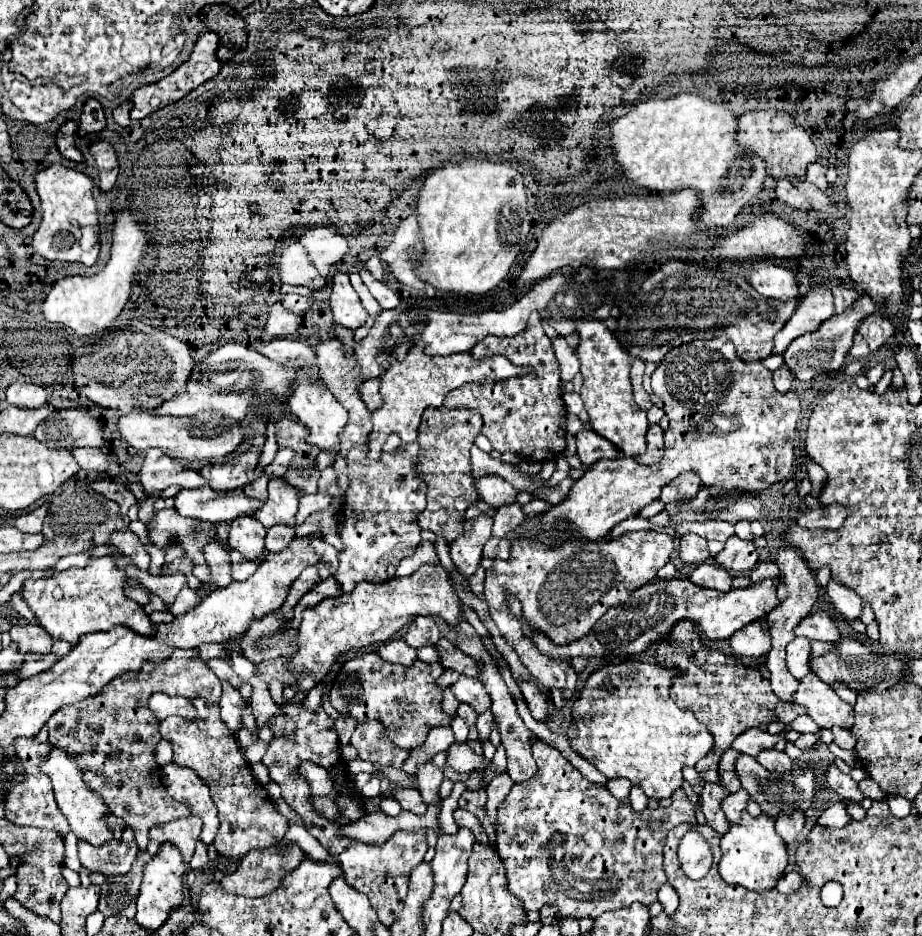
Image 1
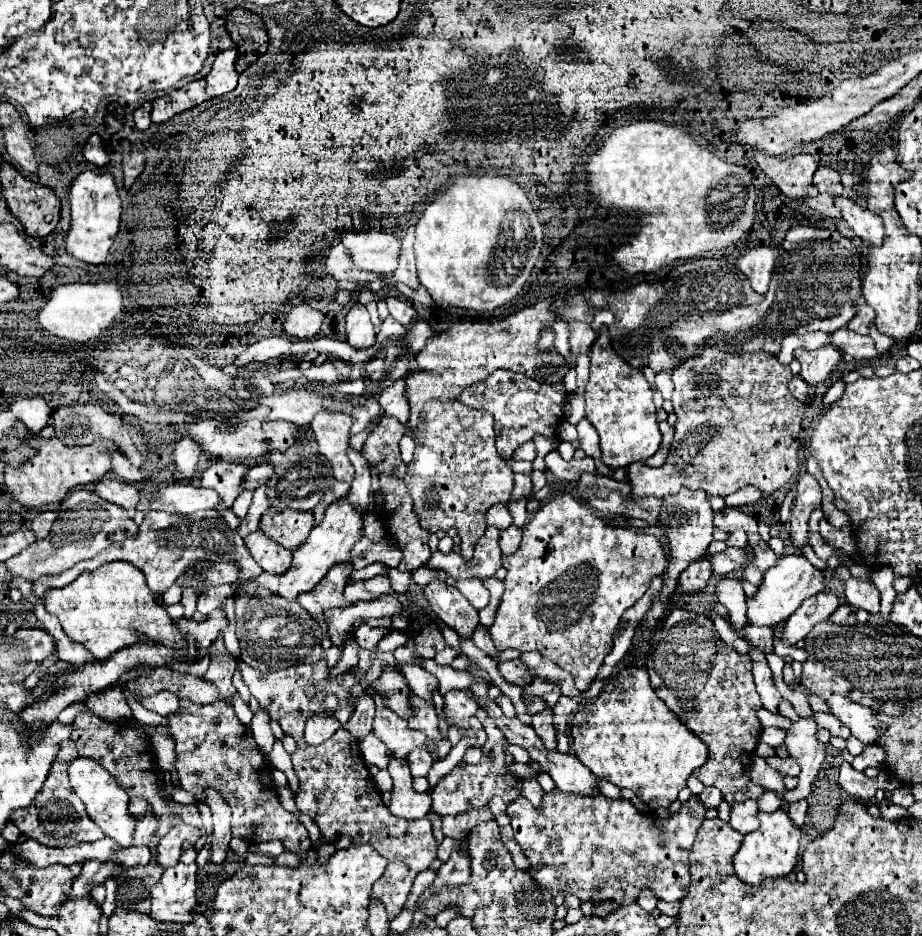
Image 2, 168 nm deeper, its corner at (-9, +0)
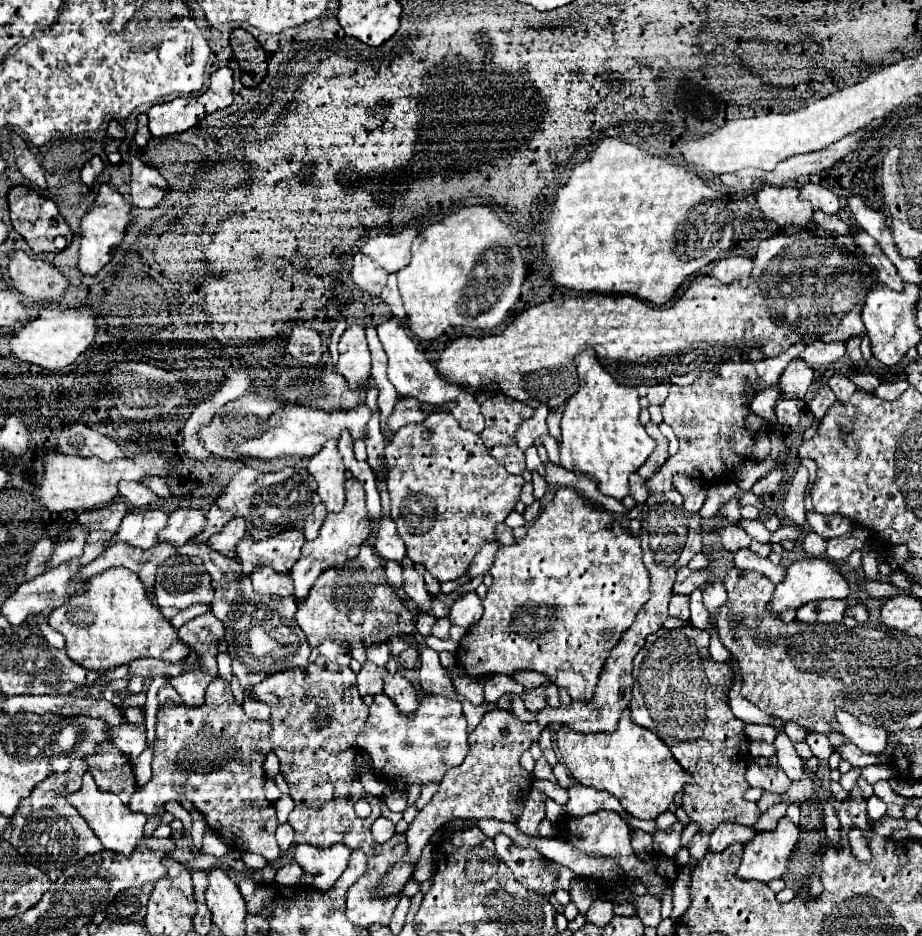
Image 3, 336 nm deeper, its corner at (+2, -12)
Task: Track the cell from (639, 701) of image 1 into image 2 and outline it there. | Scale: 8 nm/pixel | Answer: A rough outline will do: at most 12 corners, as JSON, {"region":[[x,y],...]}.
{"region":[[646,668],[568,720],[596,776],[668,808],[708,746]]}

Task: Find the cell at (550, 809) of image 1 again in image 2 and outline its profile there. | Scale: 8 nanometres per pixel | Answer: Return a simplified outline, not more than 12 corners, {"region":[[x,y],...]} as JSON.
{"region":[[600,792],[506,806],[552,896],[678,902],[706,808]]}

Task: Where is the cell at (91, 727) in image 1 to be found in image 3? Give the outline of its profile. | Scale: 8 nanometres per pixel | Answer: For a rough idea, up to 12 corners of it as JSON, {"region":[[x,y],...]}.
{"region":[[110,742],[87,756],[101,790],[125,804],[135,792],[129,758]]}

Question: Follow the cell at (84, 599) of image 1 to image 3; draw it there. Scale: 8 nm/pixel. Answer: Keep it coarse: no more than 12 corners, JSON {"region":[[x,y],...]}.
{"region":[[111,568],[49,614],[67,656],[103,672],[185,646],[137,574]]}

